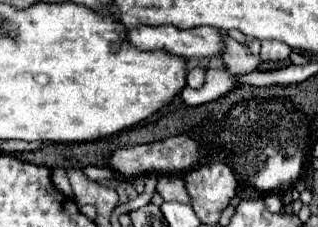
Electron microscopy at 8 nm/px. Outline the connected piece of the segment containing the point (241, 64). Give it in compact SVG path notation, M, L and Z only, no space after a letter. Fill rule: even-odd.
M224 35L224 51L222 51L222 59L228 67L230 73L240 75L240 73L252 73L256 71L260 57L252 55L248 45L242 45L234 39L230 39L228 35Z

